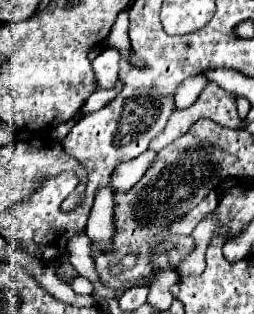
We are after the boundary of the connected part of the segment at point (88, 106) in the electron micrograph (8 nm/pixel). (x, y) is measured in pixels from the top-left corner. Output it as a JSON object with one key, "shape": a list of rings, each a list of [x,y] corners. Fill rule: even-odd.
{"shape":[[[117,82],[117,86],[115,88],[111,88],[111,90],[107,90],[107,92],[93,92],[91,96],[89,96],[89,100],[85,102],[85,106],[81,108],[81,112],[83,114],[89,114],[89,112],[93,112],[93,110],[99,110],[99,108],[103,108],[107,102],[111,102],[115,96],[117,96],[117,92],[121,92],[123,90],[123,84],[121,82]]]}

